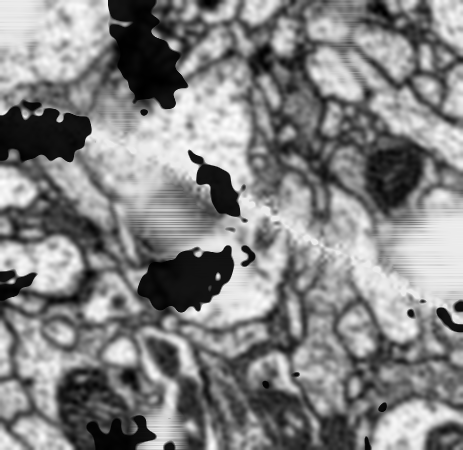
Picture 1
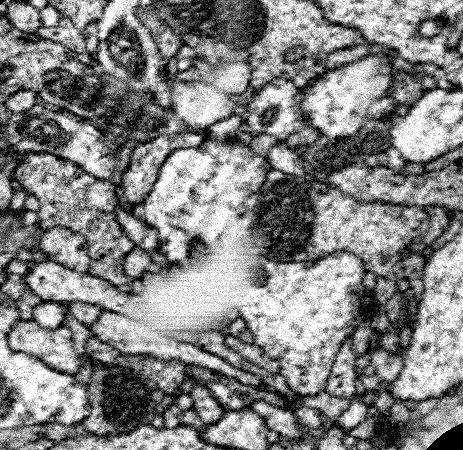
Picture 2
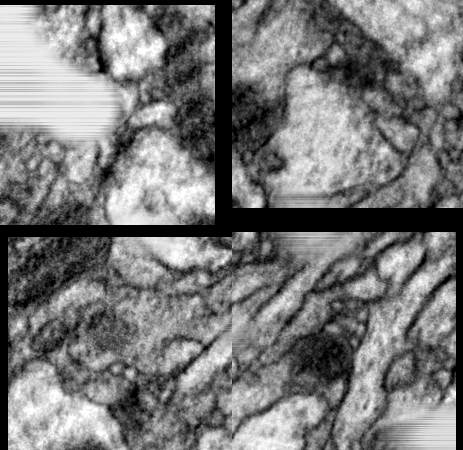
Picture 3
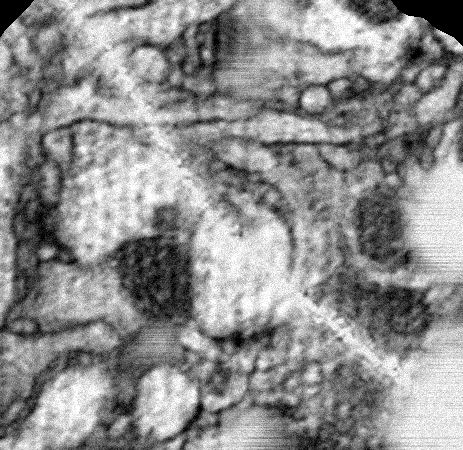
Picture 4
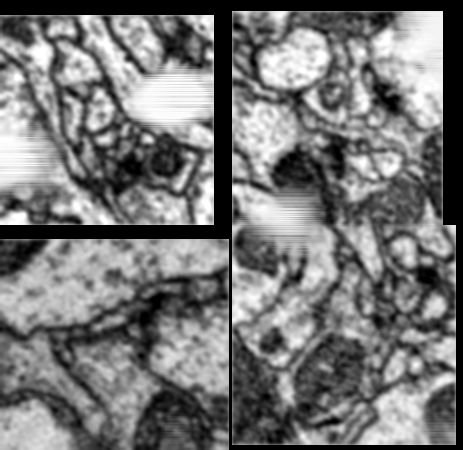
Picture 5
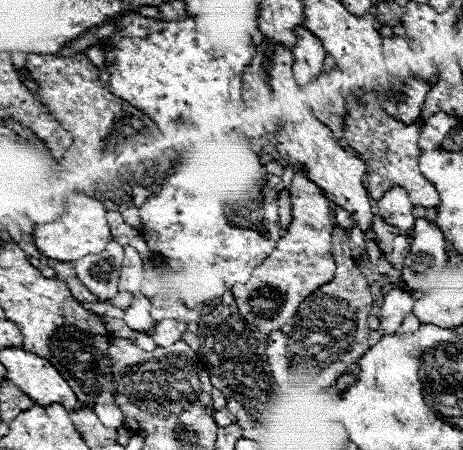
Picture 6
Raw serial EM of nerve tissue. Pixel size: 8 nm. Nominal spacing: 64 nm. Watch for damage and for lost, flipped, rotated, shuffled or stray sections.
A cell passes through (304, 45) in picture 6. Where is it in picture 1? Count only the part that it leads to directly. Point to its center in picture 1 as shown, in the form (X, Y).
(331, 126)

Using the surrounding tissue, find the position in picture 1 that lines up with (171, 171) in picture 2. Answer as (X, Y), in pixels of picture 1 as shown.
(227, 321)

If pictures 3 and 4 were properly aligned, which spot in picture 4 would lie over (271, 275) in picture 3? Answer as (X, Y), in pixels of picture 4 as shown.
(214, 136)

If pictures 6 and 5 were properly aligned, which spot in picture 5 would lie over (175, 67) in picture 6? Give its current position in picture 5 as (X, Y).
(211, 342)

